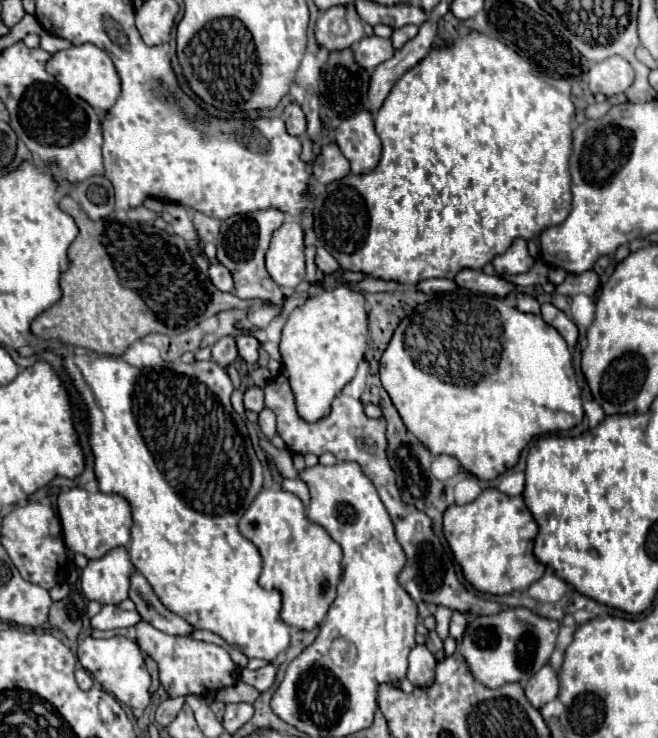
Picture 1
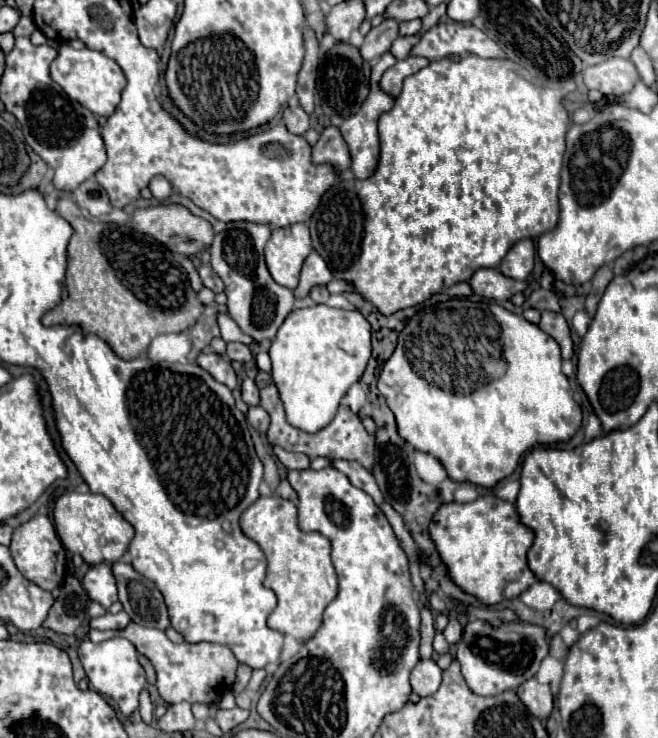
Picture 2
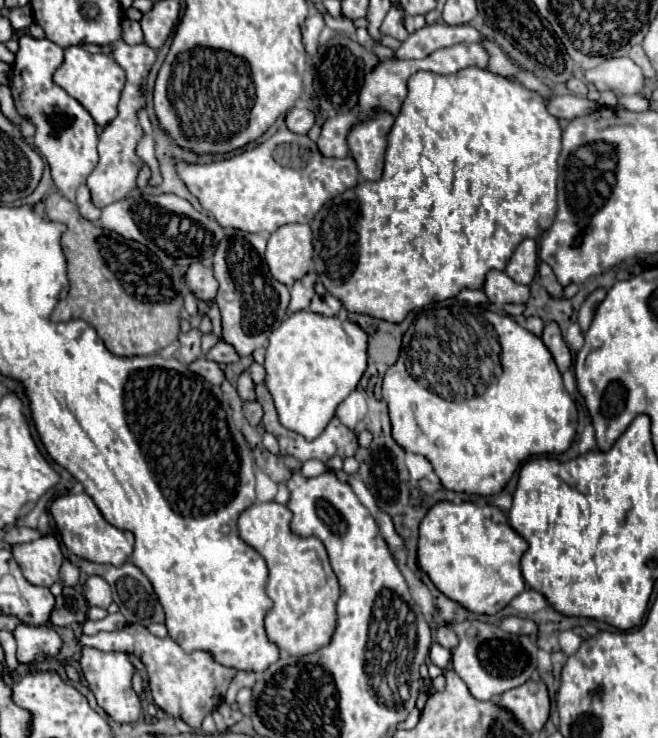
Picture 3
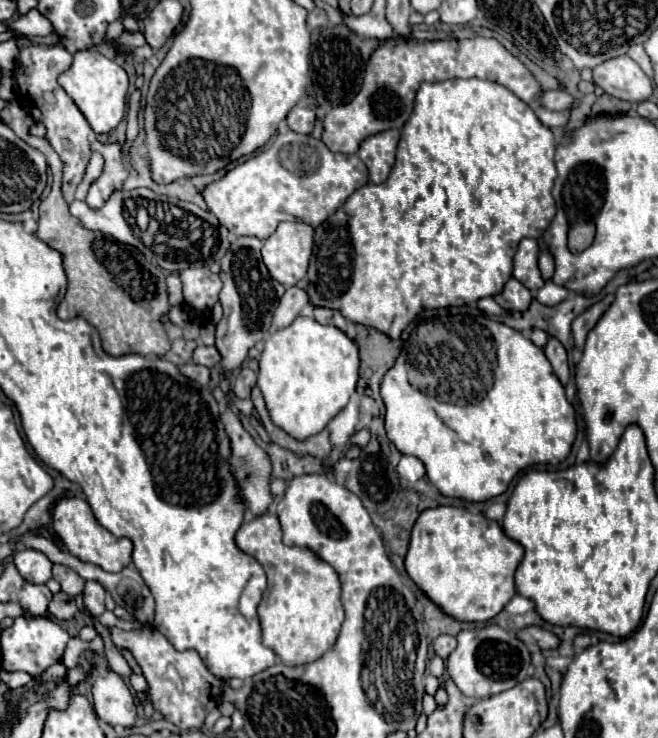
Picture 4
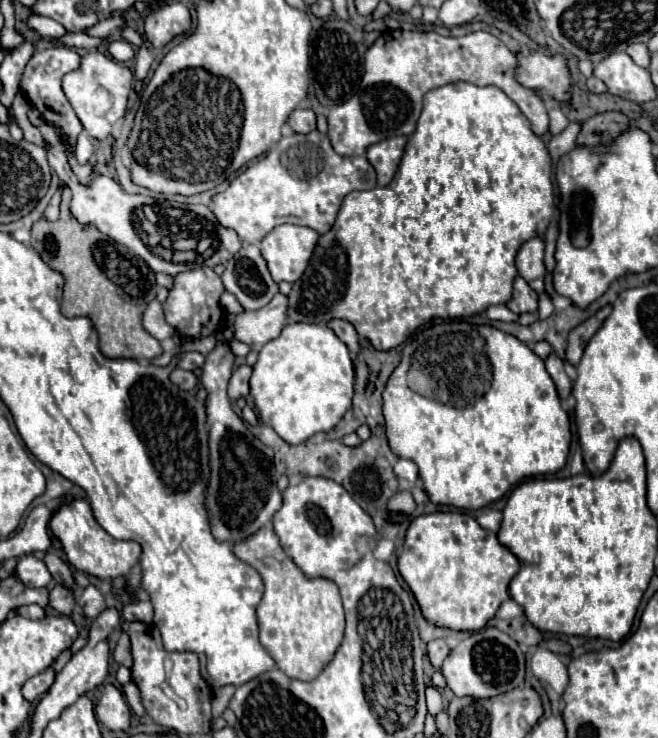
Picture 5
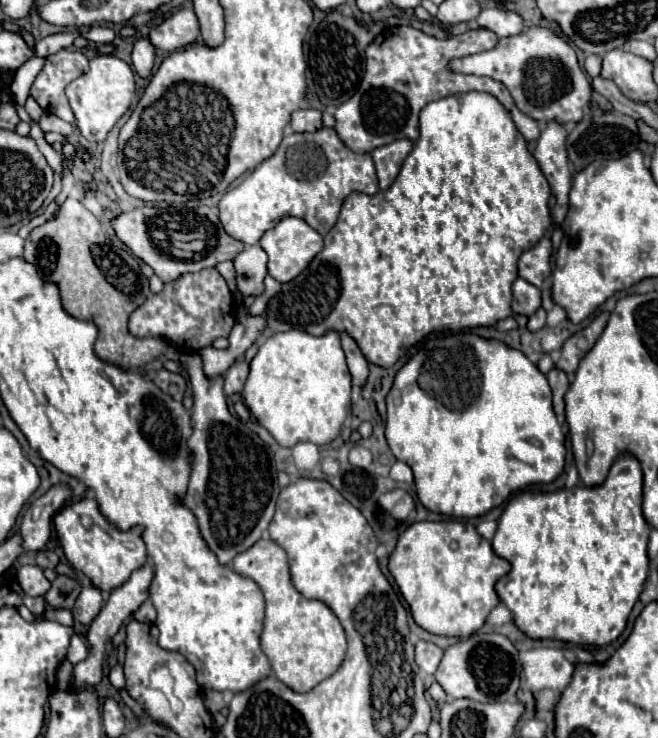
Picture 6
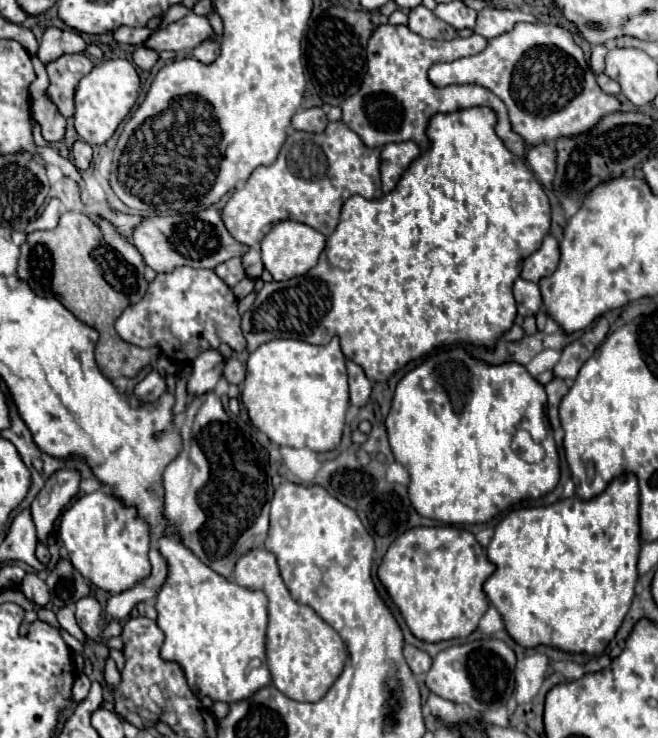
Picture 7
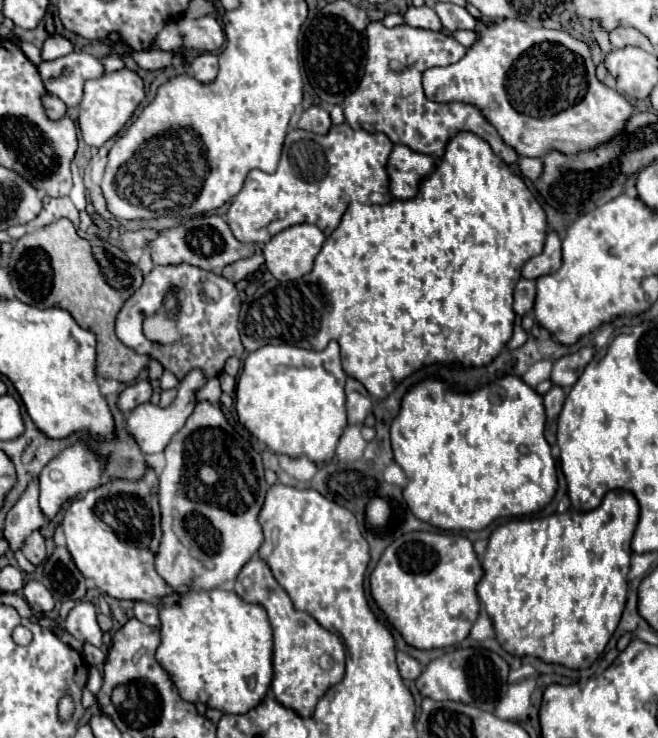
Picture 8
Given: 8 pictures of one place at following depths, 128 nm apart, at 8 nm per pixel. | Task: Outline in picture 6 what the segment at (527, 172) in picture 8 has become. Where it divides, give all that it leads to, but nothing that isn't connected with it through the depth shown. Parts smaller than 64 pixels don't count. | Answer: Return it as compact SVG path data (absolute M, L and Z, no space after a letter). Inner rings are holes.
M548 122L542 130L538 144L534 148L534 158L546 176L552 194L556 196L554 222L562 222L568 212L568 192L570 192L570 164L566 154L566 128L558 122Z

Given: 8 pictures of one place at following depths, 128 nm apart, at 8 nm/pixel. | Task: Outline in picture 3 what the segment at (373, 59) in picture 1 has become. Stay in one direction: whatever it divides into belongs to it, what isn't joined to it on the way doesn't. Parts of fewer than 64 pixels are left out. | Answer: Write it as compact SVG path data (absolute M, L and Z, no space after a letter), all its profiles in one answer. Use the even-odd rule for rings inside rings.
M392 6L382 22L382 34L388 34L388 36L394 36L396 40L404 42L408 38L408 32L404 28L404 8L400 6Z

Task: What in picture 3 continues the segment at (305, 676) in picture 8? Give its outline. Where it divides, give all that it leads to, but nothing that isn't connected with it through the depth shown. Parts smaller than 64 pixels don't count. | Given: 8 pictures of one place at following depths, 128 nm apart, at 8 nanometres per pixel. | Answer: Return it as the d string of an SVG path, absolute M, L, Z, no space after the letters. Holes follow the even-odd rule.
M278 502L254 504L238 518L240 538L268 564L266 594L274 602L266 614L266 634L290 656L306 656L326 646L336 630L336 602L340 596L336 574L318 538L302 538L290 530L292 512Z

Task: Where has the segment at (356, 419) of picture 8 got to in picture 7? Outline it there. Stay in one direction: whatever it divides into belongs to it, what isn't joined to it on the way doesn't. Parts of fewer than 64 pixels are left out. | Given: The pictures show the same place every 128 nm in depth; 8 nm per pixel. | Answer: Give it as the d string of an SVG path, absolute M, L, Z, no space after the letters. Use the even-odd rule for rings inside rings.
M348 360L346 366L348 366L348 384L350 384L350 404L362 408L370 398L372 382L366 378L364 370L358 364Z

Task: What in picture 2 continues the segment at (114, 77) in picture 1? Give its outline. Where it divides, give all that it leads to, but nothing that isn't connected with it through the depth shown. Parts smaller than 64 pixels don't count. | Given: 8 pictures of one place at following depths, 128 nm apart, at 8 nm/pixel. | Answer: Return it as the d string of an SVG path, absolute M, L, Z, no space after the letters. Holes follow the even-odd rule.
M68 42L60 44L58 58L50 66L50 74L52 74L52 80L58 86L62 86L62 90L72 100L80 102L82 106L88 106L88 110L92 110L92 114L104 116L104 118L114 114L114 110L120 102L120 92L126 86L126 76L124 76L122 68L112 58L104 56L102 52L90 50L90 48L76 50Z

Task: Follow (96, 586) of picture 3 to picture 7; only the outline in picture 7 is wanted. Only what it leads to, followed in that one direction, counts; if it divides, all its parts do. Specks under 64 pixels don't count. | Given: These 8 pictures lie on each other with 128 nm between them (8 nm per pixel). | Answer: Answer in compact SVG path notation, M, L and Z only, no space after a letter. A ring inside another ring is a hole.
M86 596L80 602L76 602L76 622L90 640L94 640L96 644L102 644L102 636L100 636L102 608L96 598Z

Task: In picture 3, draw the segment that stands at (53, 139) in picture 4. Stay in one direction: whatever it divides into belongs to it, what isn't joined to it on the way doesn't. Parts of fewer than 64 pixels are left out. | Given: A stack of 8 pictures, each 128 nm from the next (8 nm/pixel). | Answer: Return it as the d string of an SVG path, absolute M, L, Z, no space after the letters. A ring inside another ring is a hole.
M22 34L20 50L16 52L16 60L12 64L10 90L18 114L36 126L34 146L48 160L56 188L64 198L74 202L76 188L82 186L88 174L96 168L98 134L96 134L96 122L92 120L88 110L72 96L68 96L58 84L52 82L52 74L62 62L64 62L64 50L58 44L46 38L36 40L28 34Z

